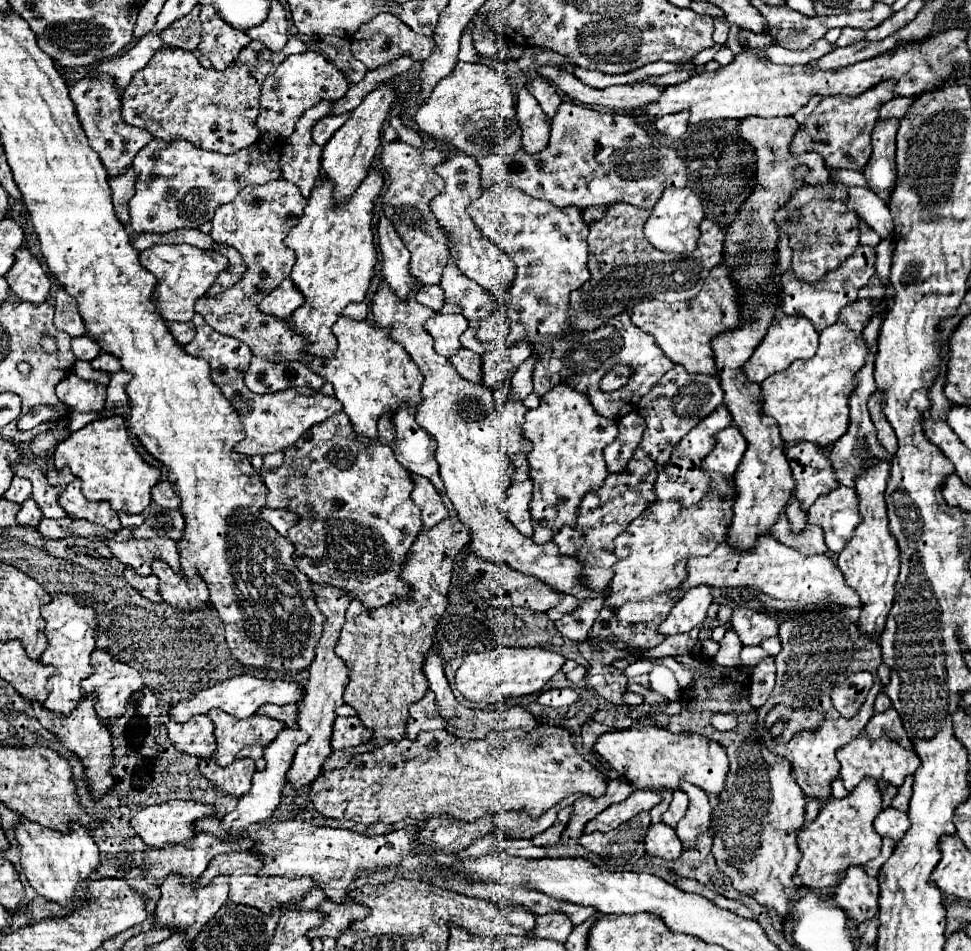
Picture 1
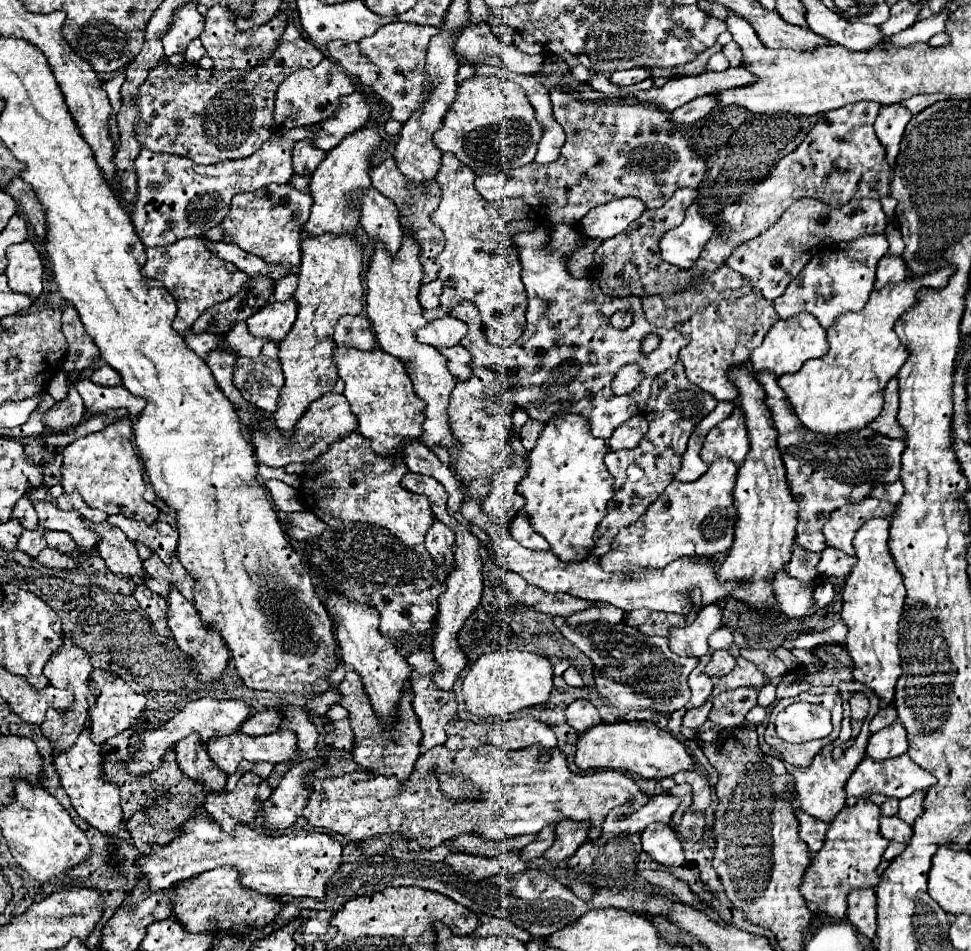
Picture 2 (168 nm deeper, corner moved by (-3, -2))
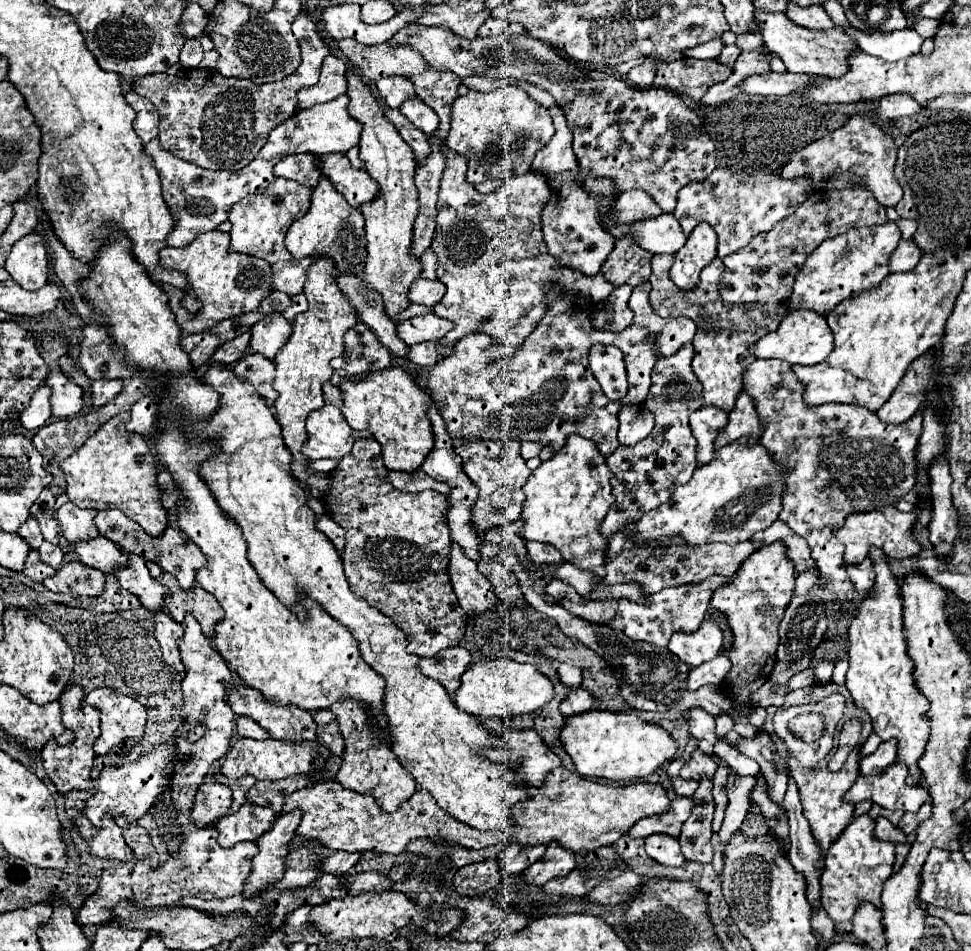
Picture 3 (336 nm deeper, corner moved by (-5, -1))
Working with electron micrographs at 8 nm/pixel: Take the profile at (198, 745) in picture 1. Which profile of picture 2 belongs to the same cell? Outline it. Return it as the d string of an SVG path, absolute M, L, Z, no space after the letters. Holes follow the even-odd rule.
M191 734L189 738L177 742L175 746L177 764L179 768L195 782L201 782L207 792L223 792L225 790L225 772L219 772L217 766L213 766L213 760L207 758L205 746L201 746L197 734Z

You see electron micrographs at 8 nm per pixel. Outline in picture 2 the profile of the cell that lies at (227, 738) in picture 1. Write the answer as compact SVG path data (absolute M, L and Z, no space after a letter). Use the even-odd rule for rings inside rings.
M277 730L277 732L261 736L261 738L249 738L241 732L221 736L221 738L213 738L207 742L207 754L209 754L209 758L213 758L217 768L223 770L225 774L235 774L241 760L271 762L271 764L293 764L301 758L301 754L297 752L297 736L291 730Z

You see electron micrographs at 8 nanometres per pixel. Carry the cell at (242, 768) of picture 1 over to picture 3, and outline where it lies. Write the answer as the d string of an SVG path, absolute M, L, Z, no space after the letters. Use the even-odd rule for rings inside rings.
M245 801L239 811L229 813L217 821L215 827L219 831L219 845L233 847L239 841L257 841L271 827L275 817L275 811Z

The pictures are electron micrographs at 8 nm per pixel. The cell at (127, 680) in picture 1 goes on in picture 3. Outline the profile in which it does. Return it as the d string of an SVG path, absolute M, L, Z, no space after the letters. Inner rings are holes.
M97 687L85 697L85 705L101 709L101 735L93 745L97 755L109 753L125 739L141 741L143 735L137 735L133 697L111 687Z

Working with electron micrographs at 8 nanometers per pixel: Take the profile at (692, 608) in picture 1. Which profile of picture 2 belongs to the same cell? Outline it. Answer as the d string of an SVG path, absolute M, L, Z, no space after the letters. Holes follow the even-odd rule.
M707 604L691 626L671 628L669 646L679 656L703 658L709 652L707 638L721 626L721 610L715 604Z

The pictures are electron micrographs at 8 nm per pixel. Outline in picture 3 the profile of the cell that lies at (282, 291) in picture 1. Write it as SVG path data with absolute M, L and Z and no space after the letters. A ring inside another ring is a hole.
M269 313L263 321L251 327L249 347L265 357L275 357L275 353L287 343L291 337L293 325L281 313Z

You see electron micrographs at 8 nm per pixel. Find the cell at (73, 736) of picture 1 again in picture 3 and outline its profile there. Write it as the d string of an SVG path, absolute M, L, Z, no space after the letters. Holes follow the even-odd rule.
M79 813L75 817L75 825L79 827L81 835L87 839L93 855L121 859L121 861L135 859L135 853L131 853L131 849L127 849L127 843L123 839L123 831L115 823L115 817L107 815L103 819L103 825L99 829L95 829L95 825L91 825L87 821L87 817L83 817L83 813Z

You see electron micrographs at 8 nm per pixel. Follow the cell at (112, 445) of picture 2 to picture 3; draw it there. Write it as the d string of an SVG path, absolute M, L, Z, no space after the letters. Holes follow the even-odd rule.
M121 413L93 433L71 457L61 463L67 479L67 495L77 507L121 509L129 519L137 521L151 537L159 537L167 527L167 511L159 503L157 463L145 437L125 429L129 413Z

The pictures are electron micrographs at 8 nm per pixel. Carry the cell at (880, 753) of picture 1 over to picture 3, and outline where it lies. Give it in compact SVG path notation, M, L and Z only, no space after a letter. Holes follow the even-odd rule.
M895 761L875 775L857 777L855 785L851 785L843 799L847 803L871 799L873 803L879 803L887 809L903 809L917 813L919 807L929 801L929 789L925 783L909 785L907 775L907 765Z

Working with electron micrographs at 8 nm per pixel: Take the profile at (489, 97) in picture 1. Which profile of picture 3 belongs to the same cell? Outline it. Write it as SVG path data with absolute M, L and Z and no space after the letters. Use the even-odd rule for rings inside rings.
M503 85L495 91L469 91L467 95L461 95L455 99L451 107L451 131L447 139L443 141L449 149L457 151L467 159L467 181L477 185L489 179L503 179L509 181L515 175L523 175L531 169L531 161L539 149L547 145L547 141L553 137L555 127L551 121L551 115L543 105L527 97L527 91L523 91L517 85Z

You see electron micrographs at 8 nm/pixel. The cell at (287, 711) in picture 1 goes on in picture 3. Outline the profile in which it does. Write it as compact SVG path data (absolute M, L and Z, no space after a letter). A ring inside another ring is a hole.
M239 717L237 719L237 735L239 737L251 737L257 741L265 741L269 733L257 725L257 721L251 721L249 717Z

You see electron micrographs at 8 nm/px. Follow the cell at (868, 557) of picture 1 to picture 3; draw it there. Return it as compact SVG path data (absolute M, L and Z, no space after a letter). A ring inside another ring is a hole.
M871 549L869 553L875 571L875 583L869 597L859 601L857 613L849 625L849 671L847 689L855 699L855 705L871 715L873 731L883 739L897 739L899 751L897 759L909 767L907 783L917 783L921 779L917 761L927 745L927 725L925 707L927 699L917 691L913 681L911 657L907 657L907 637L903 629L903 601L899 593L897 577L889 569L887 555L881 549Z

